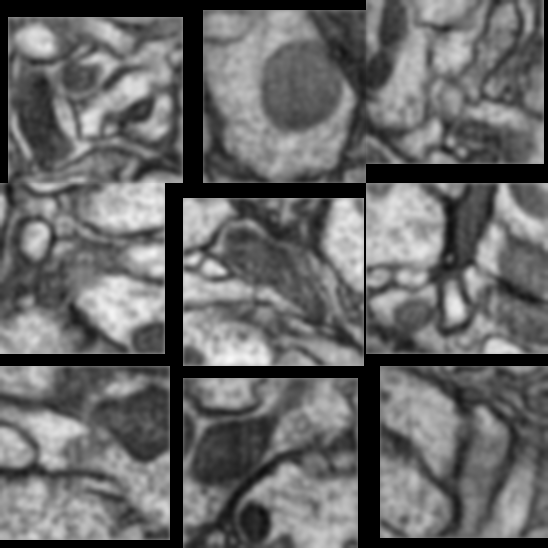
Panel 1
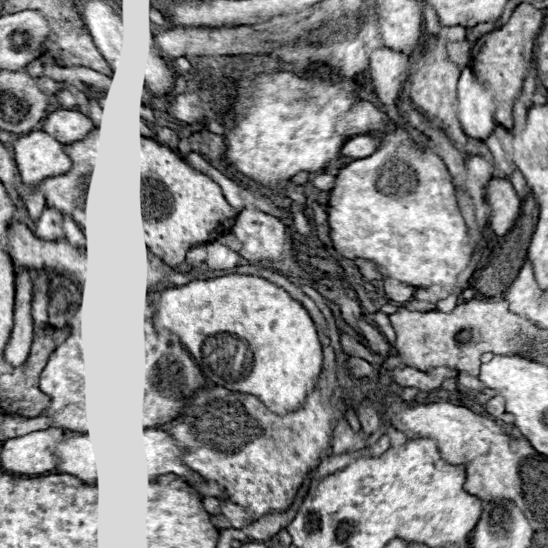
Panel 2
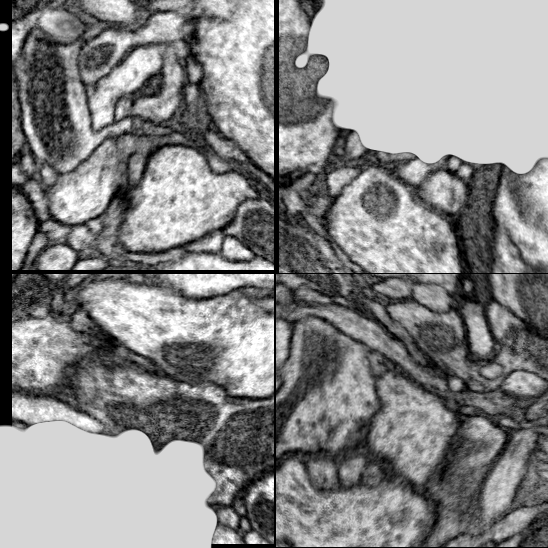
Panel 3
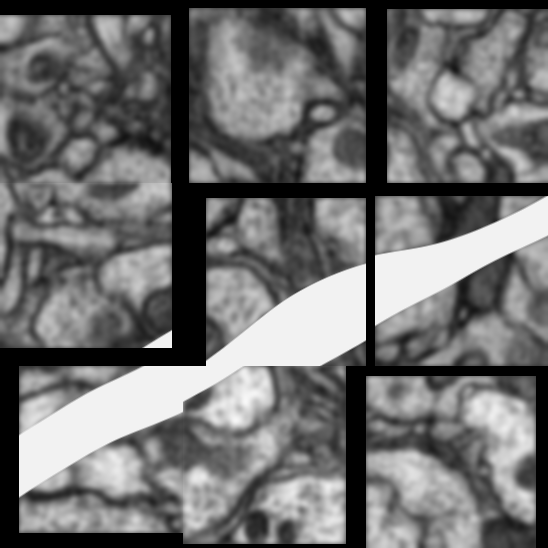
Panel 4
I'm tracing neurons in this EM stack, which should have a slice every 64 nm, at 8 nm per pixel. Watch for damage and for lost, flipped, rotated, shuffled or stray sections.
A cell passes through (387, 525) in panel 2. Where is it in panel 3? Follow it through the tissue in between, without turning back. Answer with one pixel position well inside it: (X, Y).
(319, 531)

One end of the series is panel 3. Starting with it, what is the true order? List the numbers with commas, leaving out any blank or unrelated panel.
3, 1, 4, 2

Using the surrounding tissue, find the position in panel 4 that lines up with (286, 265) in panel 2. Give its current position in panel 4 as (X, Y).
(272, 253)

